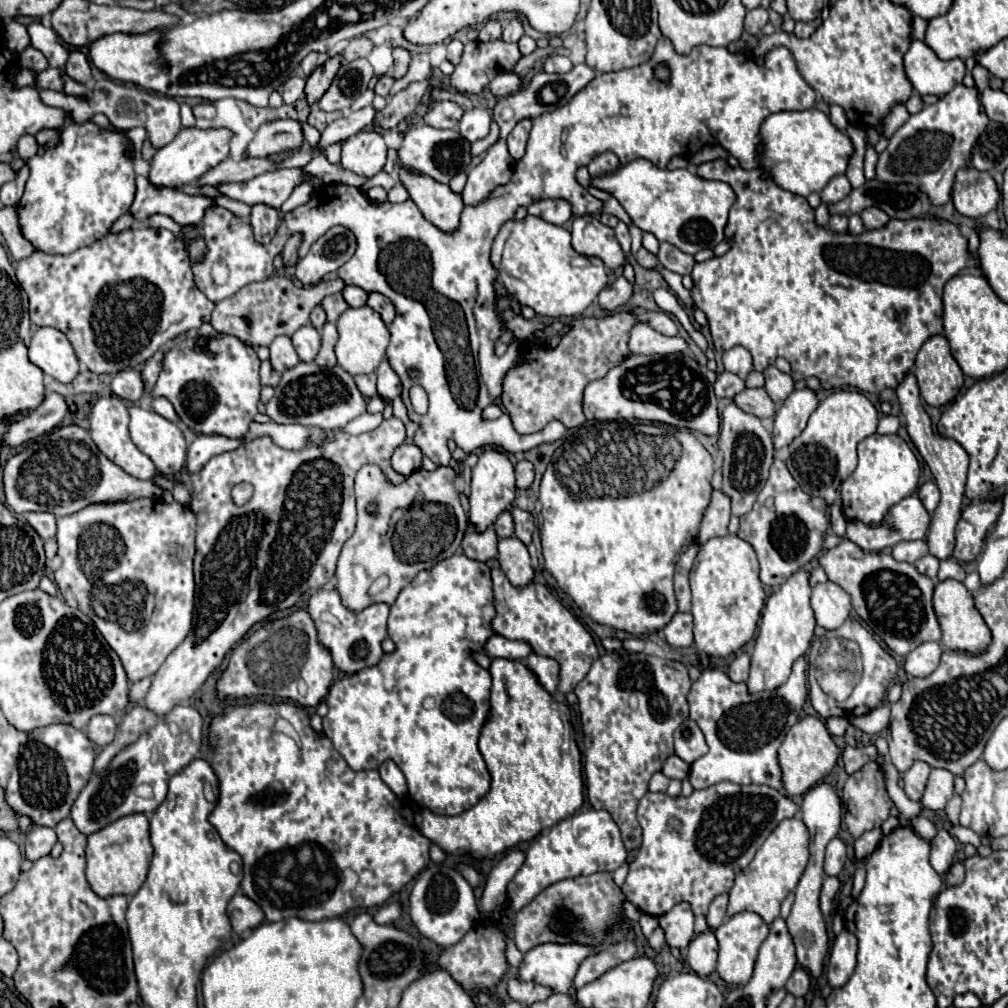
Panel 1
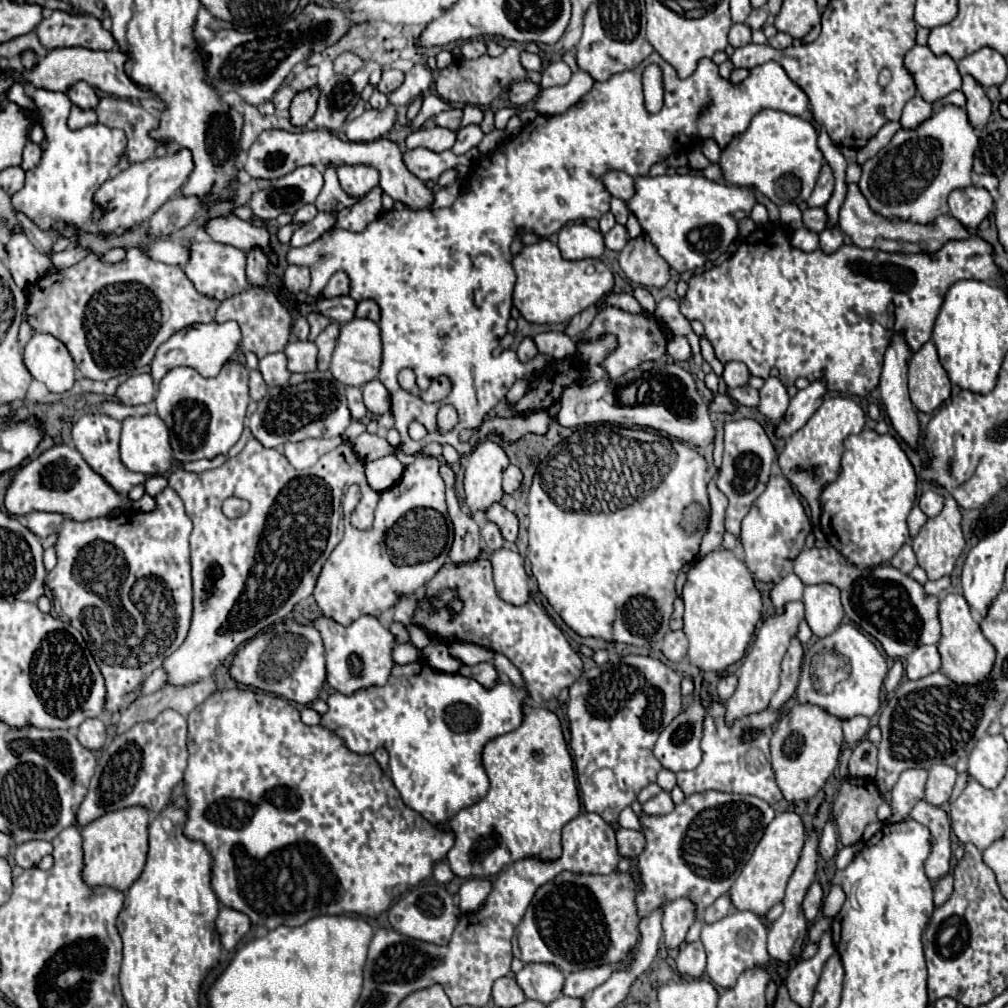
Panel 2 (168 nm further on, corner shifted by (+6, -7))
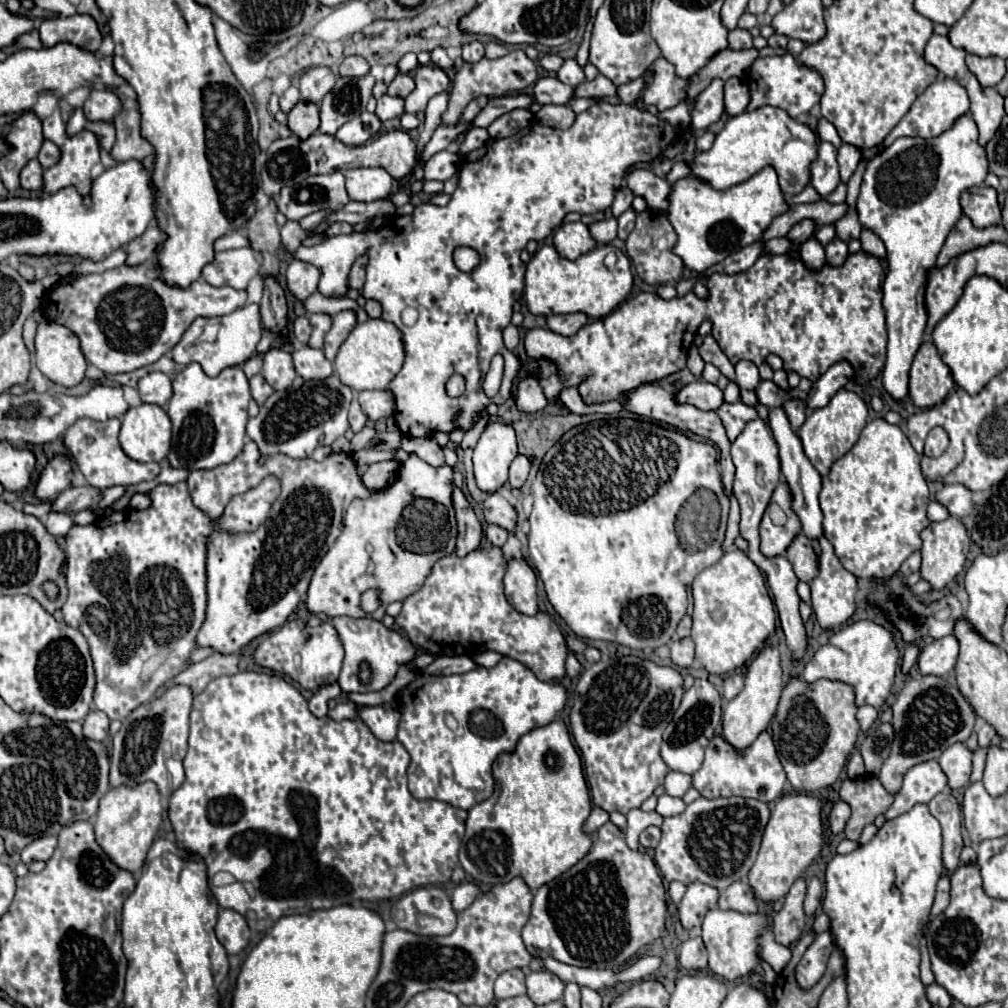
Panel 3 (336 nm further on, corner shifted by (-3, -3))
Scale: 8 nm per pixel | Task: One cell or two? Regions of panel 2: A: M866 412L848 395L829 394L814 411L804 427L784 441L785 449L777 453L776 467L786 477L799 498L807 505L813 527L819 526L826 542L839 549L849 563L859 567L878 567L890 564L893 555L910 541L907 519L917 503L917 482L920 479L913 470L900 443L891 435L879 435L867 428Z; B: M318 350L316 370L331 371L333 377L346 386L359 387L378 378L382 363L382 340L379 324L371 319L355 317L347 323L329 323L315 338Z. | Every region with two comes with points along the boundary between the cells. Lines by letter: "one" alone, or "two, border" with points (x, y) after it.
A: two, border (867, 428), (851, 434), (843, 442), (840, 472), (820, 493), (819, 525)
B: two, border (340, 324), (334, 347), (328, 369)

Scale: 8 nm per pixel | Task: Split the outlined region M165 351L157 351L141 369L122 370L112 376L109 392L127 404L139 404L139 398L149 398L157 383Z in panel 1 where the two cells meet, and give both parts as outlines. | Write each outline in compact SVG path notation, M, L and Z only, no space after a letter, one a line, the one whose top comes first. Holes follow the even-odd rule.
M157 351L146 365L141 368L141 375L143 377L143 383L145 383L145 398L149 398L152 395L153 387L157 383L161 369L163 369L163 359L165 351Z
M141 369L122 370L112 376L109 392L119 396L127 404L139 404L139 398L145 398L145 383Z

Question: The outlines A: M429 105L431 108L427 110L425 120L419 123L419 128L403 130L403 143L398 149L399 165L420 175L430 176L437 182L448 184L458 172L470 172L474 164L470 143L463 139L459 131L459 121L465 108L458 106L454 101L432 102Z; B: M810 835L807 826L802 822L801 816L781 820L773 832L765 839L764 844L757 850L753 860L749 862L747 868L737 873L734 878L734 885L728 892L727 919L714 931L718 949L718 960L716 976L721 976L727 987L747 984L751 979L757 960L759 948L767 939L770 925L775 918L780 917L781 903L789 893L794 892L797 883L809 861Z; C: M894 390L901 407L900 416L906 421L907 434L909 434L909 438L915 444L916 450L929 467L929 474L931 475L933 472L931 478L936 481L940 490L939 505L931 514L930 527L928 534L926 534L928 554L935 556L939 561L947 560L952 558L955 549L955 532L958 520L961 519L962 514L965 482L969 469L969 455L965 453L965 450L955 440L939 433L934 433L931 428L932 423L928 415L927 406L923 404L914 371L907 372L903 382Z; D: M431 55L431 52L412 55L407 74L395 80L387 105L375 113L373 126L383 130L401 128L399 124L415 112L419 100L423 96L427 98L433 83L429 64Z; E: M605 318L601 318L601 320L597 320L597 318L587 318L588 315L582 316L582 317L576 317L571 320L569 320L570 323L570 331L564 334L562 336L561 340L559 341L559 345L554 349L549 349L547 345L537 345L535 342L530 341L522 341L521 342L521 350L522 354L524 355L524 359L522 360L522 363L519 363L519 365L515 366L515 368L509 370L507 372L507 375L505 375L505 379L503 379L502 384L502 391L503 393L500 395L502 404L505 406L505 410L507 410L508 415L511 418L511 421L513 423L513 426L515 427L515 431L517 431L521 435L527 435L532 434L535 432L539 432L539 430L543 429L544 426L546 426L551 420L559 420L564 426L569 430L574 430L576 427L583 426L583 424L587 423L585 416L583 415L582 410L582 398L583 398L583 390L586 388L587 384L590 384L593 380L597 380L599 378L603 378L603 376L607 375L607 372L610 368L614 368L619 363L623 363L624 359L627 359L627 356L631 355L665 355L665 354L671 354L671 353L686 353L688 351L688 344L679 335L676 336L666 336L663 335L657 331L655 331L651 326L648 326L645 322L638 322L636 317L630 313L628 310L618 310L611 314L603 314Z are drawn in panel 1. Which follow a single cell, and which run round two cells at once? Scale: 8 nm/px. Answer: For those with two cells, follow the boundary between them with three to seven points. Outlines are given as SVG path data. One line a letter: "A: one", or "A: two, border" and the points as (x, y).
A: two, border (421, 123), (443, 129), (458, 129)
B: two, border (728, 917), (738, 911), (754, 911), (769, 925)
C: one
D: two, border (430, 79), (414, 81), (390, 96)
E: two, border (638, 322), (630, 329), (627, 340), (627, 346), (631, 354)

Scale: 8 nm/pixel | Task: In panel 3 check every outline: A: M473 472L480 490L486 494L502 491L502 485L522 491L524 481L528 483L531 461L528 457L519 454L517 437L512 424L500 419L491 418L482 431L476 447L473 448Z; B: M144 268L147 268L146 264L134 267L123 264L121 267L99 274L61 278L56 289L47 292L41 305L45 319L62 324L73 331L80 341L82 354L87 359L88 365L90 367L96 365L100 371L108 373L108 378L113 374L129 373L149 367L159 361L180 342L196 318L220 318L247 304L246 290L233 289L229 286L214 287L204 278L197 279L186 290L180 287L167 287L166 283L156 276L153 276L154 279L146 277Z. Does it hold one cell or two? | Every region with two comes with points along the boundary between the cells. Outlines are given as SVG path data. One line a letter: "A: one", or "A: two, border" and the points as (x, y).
A: two, border (518, 453), (508, 467), (508, 484)
B: one

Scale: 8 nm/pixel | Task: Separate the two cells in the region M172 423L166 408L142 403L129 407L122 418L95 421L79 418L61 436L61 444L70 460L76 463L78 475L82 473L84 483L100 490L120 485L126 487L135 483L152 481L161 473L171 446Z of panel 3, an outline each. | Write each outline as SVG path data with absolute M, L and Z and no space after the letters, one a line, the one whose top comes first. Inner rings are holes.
M142 403L129 407L121 418L119 443L130 459L166 463L171 446L172 423L166 408Z
M79 418L66 429L61 436L61 444L66 449L70 460L76 463L78 475L82 473L84 483L98 487L100 490L120 485L126 487L135 483L152 481L161 473L162 465L155 462L140 462L130 459L119 443L121 418L110 418L95 421Z

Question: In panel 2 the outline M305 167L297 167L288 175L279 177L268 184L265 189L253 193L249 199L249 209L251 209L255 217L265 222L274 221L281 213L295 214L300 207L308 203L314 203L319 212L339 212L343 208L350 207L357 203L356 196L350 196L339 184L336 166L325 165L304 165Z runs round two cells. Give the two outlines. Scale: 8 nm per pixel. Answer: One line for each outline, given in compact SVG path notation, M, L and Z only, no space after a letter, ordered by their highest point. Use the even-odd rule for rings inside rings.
M304 166L253 193L247 203L253 215L271 222L281 213L295 214L303 205L315 203L324 184L321 166Z
M325 165L321 166L324 184L319 192L317 200L315 200L316 209L319 212L339 212L343 208L350 207L357 203L356 196L350 196L339 184L336 166Z

